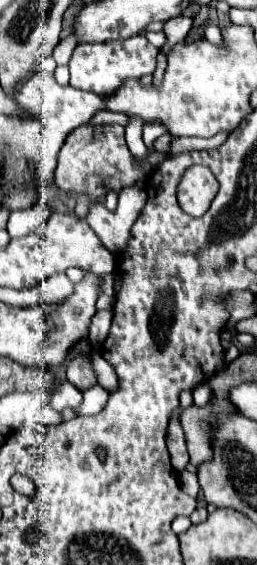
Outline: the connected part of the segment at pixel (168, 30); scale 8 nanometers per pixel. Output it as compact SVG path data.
M177 16L177 18L173 18L173 20L167 20L167 22L165 22L165 28L163 28L167 39L165 46L163 46L161 50L163 54L167 56L169 50L173 50L173 46L185 42L189 30L191 30L191 18Z

